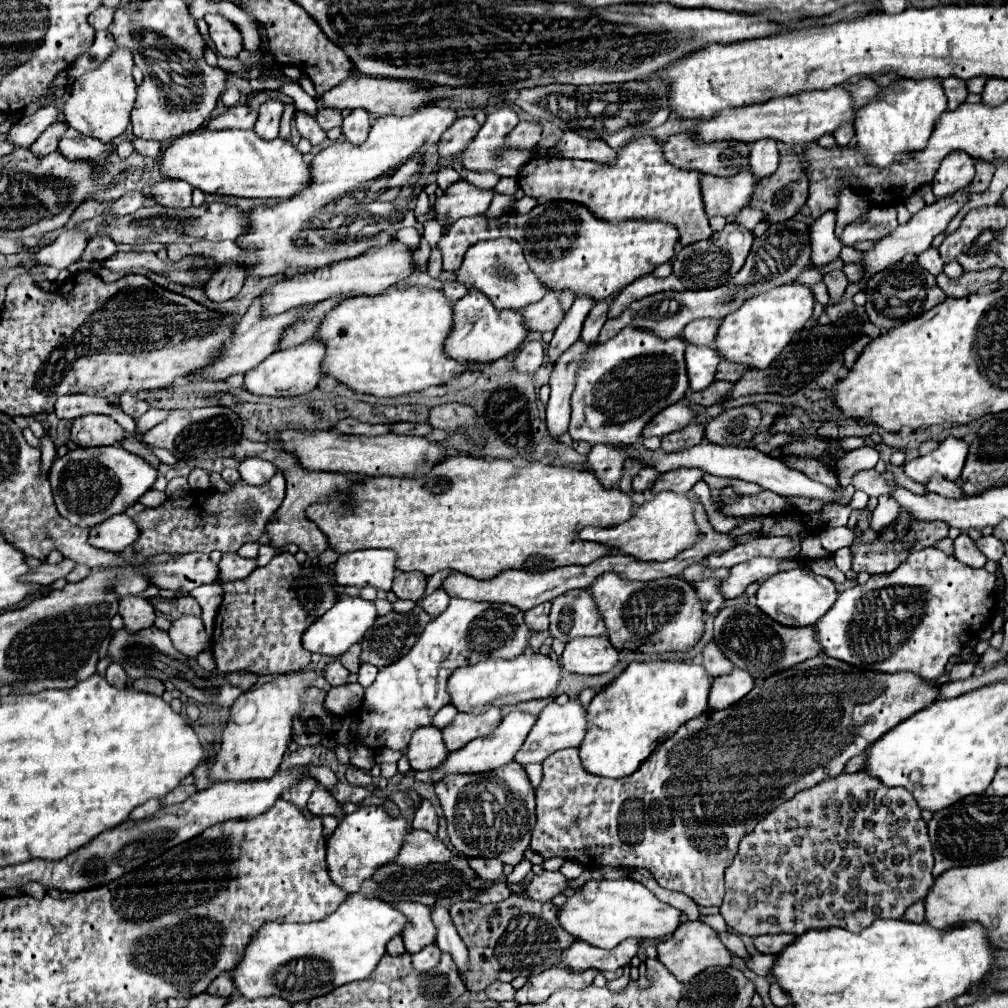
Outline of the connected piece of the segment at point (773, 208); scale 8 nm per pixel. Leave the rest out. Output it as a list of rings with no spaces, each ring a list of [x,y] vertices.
[[[786,154],[780,158],[778,170],[756,184],[748,206],[764,208],[764,222],[768,224],[790,220],[806,204],[808,184],[800,158]]]

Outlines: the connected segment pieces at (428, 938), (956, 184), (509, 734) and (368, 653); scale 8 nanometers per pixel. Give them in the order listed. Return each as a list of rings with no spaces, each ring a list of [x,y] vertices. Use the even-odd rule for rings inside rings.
[[[398,902],[394,908],[404,912],[408,916],[408,924],[404,926],[402,940],[408,952],[416,954],[426,944],[432,944],[436,940],[436,928],[432,926],[430,908],[418,902]]]
[[[952,152],[942,160],[932,180],[932,190],[936,198],[948,198],[956,192],[966,190],[972,180],[974,180],[974,160],[966,152]]]
[[[516,710],[516,712],[508,714],[508,716],[500,722],[500,726],[494,730],[492,736],[488,736],[488,738],[476,738],[476,740],[472,740],[470,744],[466,744],[464,748],[456,750],[456,752],[450,752],[450,754],[446,756],[446,760],[434,770],[434,774],[432,774],[432,784],[438,784],[438,782],[440,782],[444,776],[448,776],[448,774],[478,774],[478,772],[490,772],[490,770],[496,770],[496,768],[508,764],[510,760],[514,760],[514,754],[516,754],[516,752],[520,750],[520,746],[524,744],[524,740],[526,740],[526,736],[528,736],[528,732],[532,730],[534,722],[536,722],[536,716],[526,714],[526,712],[518,712],[518,710]]]
[[[416,602],[414,610],[406,614],[390,612],[386,616],[378,616],[376,624],[364,634],[364,640],[360,642],[360,662],[370,662],[376,668],[392,664],[414,646],[430,620],[432,618],[424,612],[424,608],[420,608],[420,602]]]

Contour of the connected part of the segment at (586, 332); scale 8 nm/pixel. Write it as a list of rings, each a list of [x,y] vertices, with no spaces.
[[[600,300],[594,304],[594,308],[590,310],[590,314],[586,316],[586,322],[584,322],[584,328],[582,328],[582,340],[584,342],[596,342],[598,340],[598,334],[604,326],[604,322],[608,320],[606,312],[608,312],[608,306],[610,306],[612,300]]]

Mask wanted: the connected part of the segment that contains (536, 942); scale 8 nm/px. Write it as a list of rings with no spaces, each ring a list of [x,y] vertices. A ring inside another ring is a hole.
[[[520,894],[486,906],[472,900],[460,900],[452,904],[450,916],[468,948],[468,968],[462,974],[462,980],[470,992],[486,990],[494,980],[512,982],[516,976],[530,978],[536,972],[548,970],[560,962],[562,950],[574,942],[560,926],[558,908],[552,902],[536,902]]]

